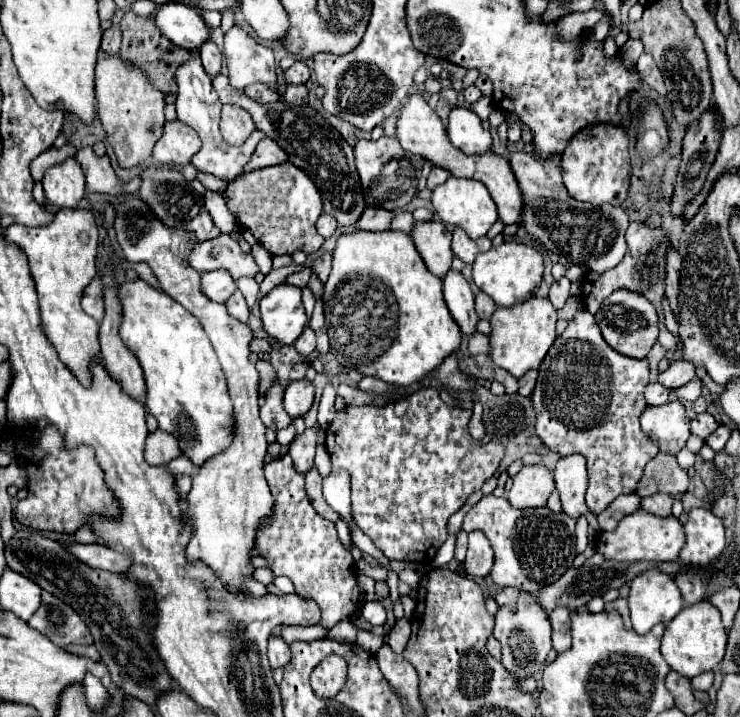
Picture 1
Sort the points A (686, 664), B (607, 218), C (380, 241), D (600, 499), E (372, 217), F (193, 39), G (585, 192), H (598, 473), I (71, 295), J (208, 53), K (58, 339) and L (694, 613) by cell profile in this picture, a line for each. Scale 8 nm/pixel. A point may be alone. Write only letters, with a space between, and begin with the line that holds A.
A L
B
C
D H
E
F
G
I K
J

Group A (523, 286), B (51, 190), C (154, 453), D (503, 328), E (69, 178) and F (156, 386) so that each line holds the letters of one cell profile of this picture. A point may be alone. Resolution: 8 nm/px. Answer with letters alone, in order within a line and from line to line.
A
B E
C
D
F

